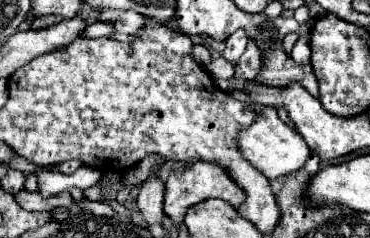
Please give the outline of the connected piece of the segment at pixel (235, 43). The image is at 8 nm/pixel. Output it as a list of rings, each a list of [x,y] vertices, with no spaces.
[[[239,28],[227,38],[227,48],[223,50],[223,58],[227,58],[229,62],[237,62],[245,52],[245,46],[247,46],[247,32]]]

